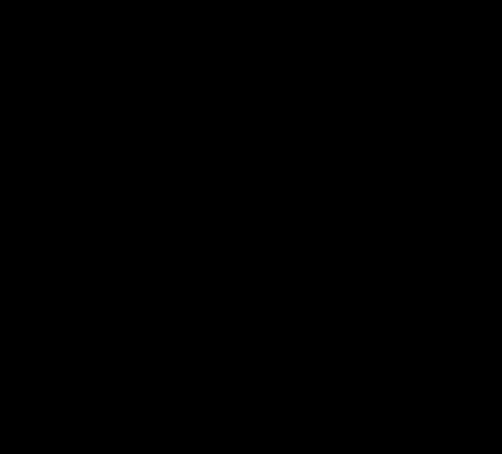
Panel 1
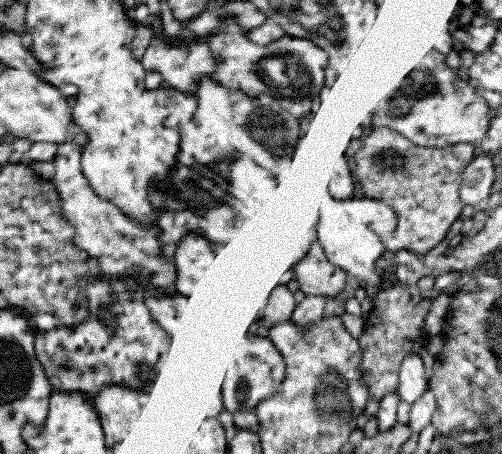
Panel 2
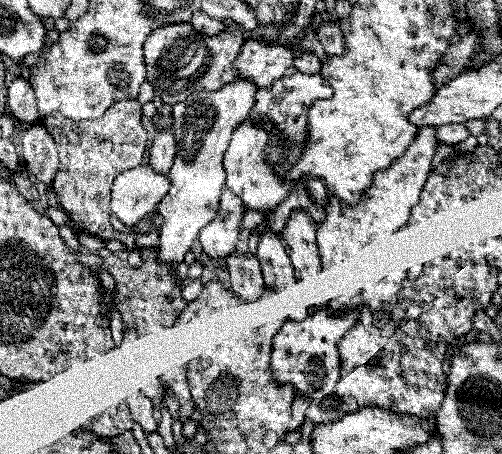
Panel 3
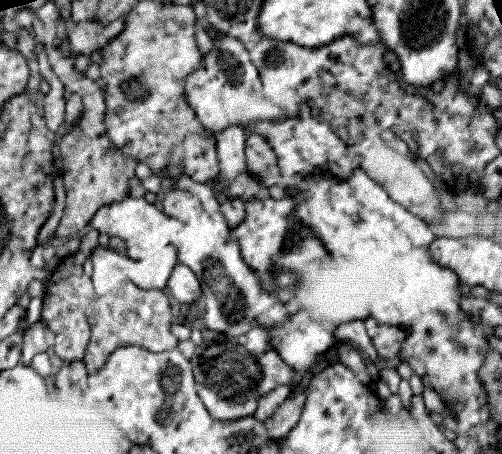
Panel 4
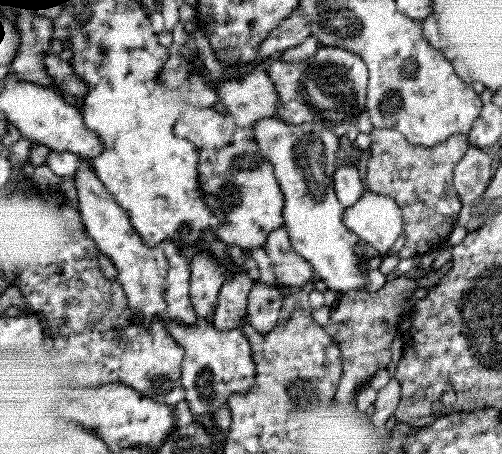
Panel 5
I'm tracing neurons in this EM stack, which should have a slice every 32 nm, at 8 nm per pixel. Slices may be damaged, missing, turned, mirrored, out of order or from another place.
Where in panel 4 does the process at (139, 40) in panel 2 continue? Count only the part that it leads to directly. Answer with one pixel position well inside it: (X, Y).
(387, 342)

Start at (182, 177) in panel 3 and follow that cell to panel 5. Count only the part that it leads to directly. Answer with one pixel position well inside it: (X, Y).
(303, 156)

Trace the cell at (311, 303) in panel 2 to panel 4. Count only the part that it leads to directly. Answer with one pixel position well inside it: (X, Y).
(200, 164)

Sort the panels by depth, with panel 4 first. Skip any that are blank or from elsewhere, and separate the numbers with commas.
4, 5, 3, 2

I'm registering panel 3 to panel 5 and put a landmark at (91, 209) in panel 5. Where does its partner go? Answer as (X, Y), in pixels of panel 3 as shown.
(414, 173)

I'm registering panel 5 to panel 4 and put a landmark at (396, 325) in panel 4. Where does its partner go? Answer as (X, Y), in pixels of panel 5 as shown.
(158, 87)

